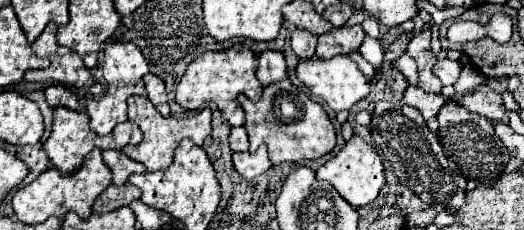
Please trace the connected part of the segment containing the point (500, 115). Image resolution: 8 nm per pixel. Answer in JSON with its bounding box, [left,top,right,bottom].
[462,86,508,124]

